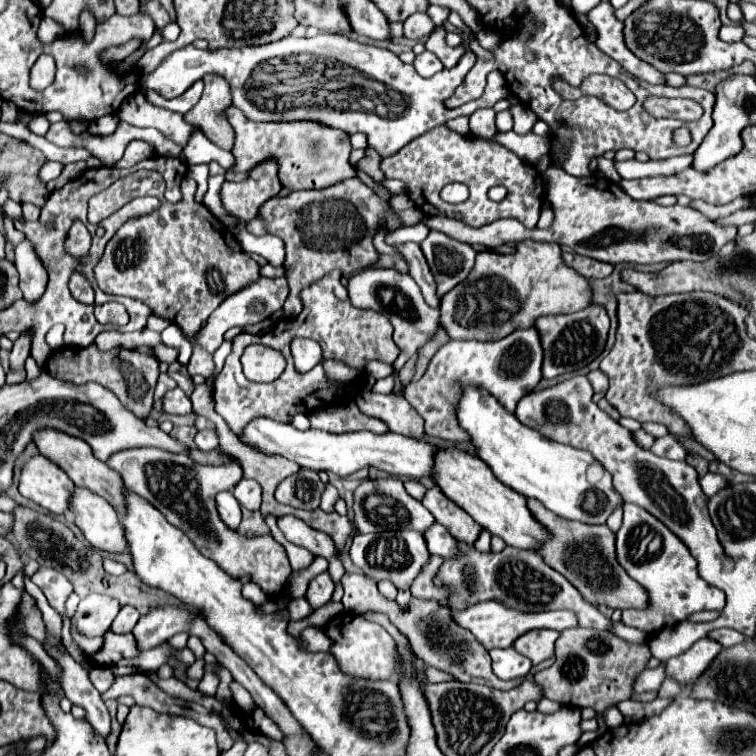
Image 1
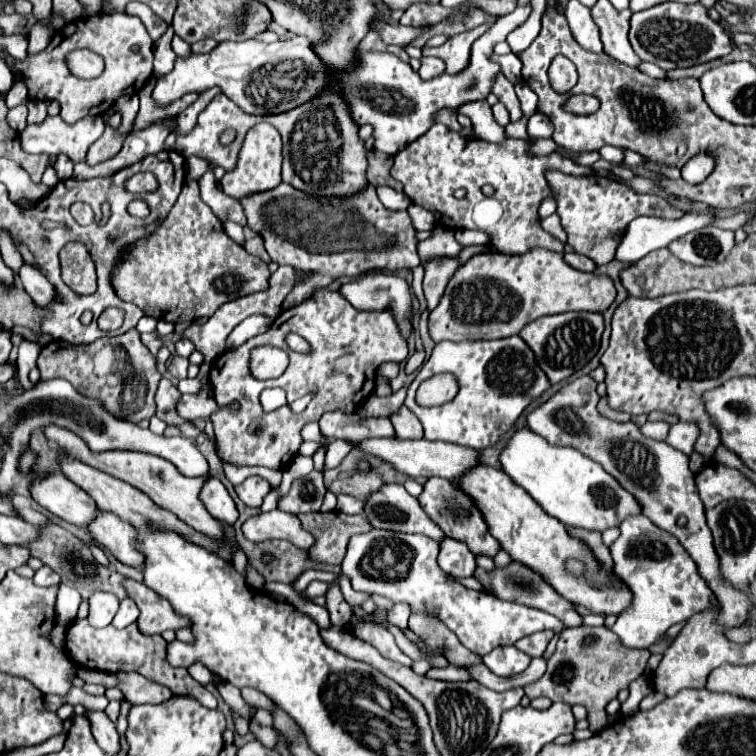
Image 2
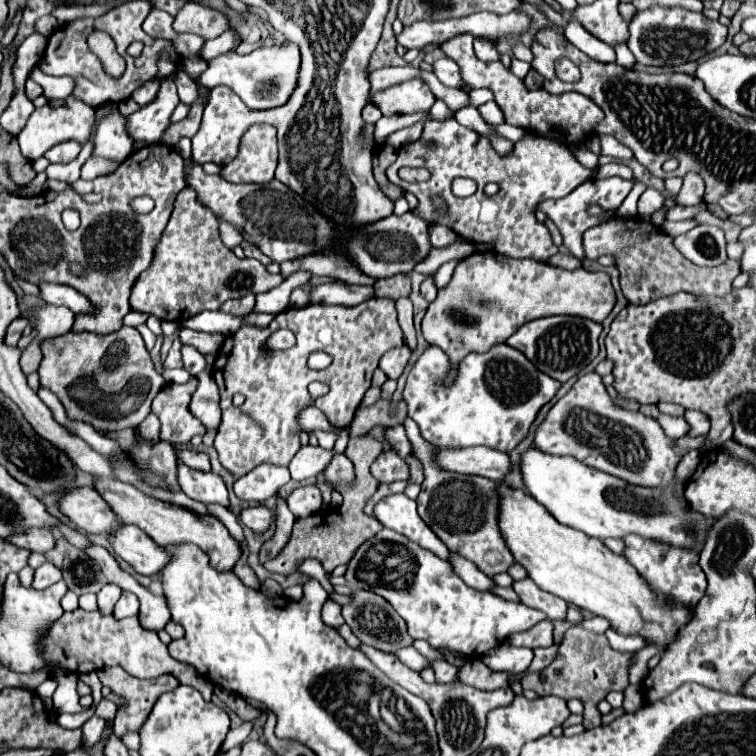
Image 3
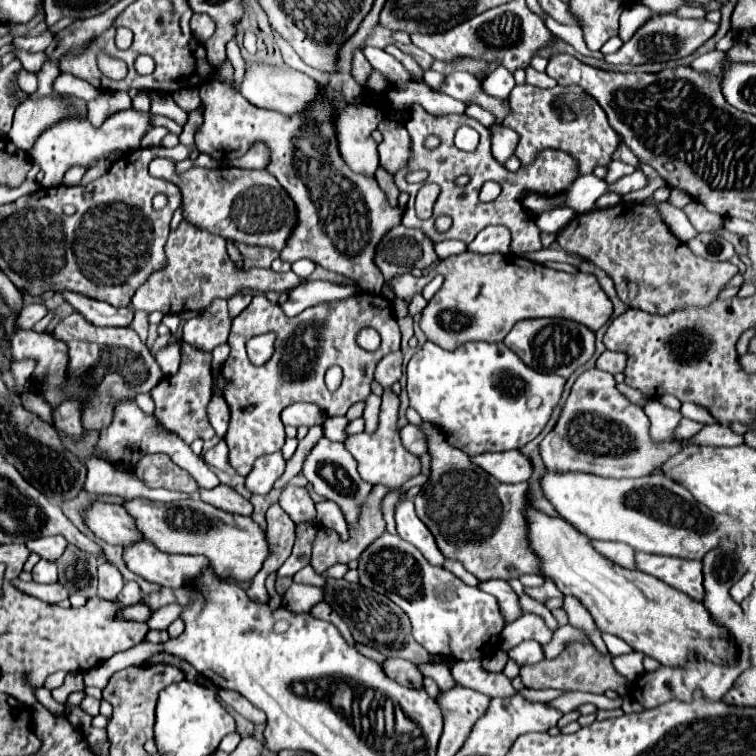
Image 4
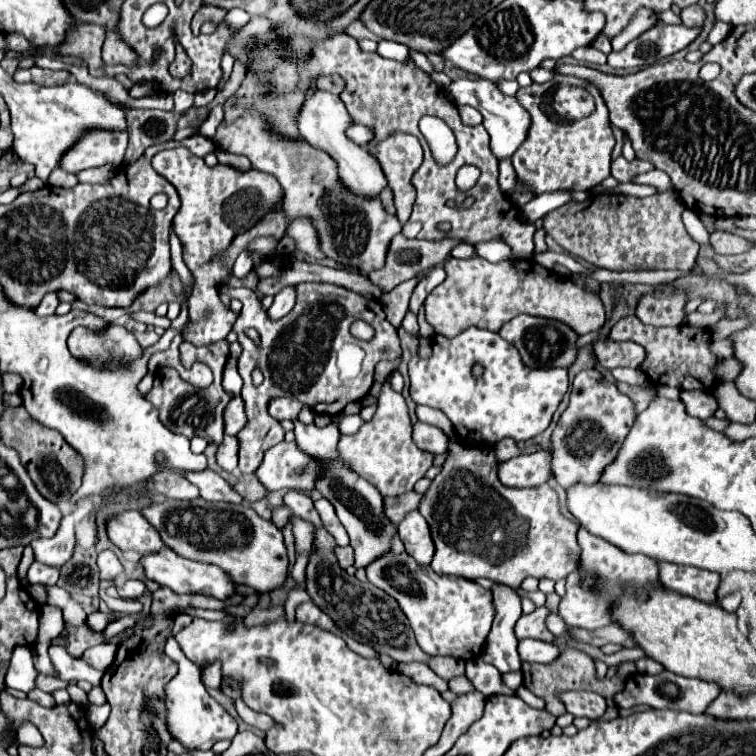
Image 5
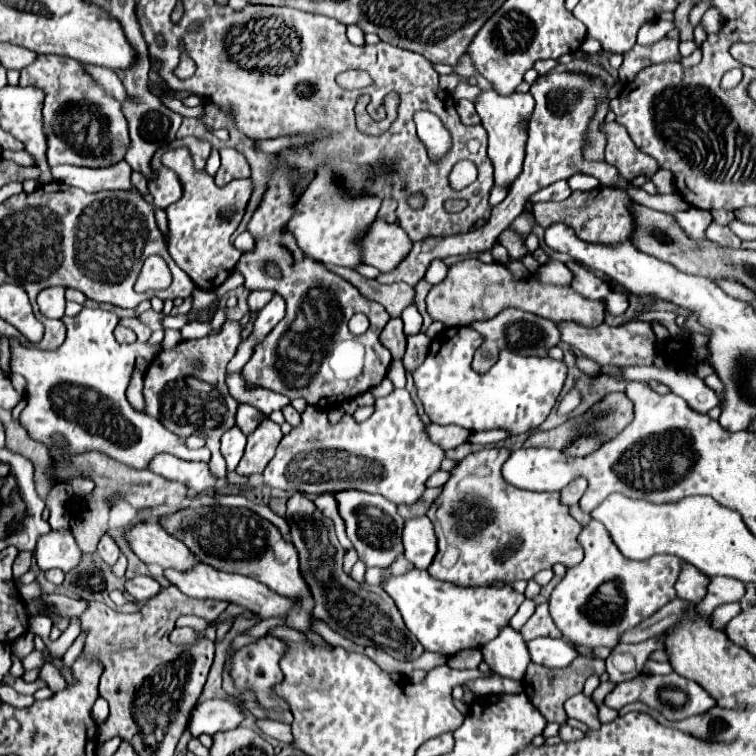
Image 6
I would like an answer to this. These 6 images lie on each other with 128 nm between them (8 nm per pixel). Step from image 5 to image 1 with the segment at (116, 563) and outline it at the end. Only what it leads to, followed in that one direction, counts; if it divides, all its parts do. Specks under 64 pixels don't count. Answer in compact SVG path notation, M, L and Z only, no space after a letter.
M90 594L84 600L80 600L78 610L72 616L72 620L78 632L86 636L102 636L110 628L118 610L120 610L120 604L116 598L102 596L102 594Z

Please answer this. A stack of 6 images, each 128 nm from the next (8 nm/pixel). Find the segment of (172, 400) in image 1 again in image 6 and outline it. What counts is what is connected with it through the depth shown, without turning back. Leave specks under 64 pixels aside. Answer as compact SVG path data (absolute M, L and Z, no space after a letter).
M240 404L240 406L238 406L236 424L238 424L238 428L240 428L246 436L252 434L252 432L258 428L258 424L260 424L262 418L264 418L264 414L262 414L260 410L256 410L256 408L248 406L248 404Z

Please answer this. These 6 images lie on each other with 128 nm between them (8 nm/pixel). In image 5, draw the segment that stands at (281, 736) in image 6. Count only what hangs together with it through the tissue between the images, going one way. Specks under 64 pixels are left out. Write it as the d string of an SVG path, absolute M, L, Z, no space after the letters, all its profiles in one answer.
M234 700L234 706L236 706L238 716L240 716L246 724L250 724L250 726L262 730L262 732L266 732L266 730L270 730L270 728L276 726L274 718L270 718L268 714L262 714L262 712L254 712L254 710L248 708L242 700Z

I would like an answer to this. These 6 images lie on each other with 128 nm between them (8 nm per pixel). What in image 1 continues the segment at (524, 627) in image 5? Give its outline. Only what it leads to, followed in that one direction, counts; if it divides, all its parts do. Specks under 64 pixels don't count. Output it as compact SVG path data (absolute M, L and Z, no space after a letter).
M532 630L520 636L516 640L514 650L524 654L526 658L532 660L532 664L540 664L542 660L550 658L554 654L554 642L558 638L558 632L552 630Z

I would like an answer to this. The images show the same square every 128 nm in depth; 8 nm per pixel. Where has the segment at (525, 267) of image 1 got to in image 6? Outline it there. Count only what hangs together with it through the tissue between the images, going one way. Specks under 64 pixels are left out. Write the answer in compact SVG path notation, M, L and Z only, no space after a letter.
M462 260L450 266L448 276L428 292L426 304L432 320L440 320L446 326L466 326L474 320L488 320L496 316L500 308L508 306L534 312L556 322L572 320L584 326L598 326L604 322L604 304L582 298L570 286L544 286L534 276L528 276L526 280L514 280L506 266L498 262L484 264L480 260Z

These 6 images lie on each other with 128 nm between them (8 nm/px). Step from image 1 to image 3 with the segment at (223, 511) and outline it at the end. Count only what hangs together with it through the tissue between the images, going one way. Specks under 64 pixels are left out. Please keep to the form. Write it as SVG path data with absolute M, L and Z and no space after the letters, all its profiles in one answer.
M180 464L178 480L180 480L180 488L186 492L188 498L198 502L216 502L226 508L230 506L224 480L218 474L200 472L200 470L188 468L186 464Z

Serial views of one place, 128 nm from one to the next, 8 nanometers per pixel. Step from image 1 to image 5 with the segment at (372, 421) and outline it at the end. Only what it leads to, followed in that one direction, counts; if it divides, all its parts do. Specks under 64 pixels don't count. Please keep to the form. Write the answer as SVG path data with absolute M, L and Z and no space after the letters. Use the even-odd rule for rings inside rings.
M272 398L268 402L268 412L276 418L276 420L294 420L298 416L302 408L302 402L298 402L296 398ZM424 422L414 424L412 438L416 440L416 444L420 448L424 448L432 454L444 454L444 452L448 452L450 444L456 442L454 436L448 436L438 426L430 426L430 424L424 424Z

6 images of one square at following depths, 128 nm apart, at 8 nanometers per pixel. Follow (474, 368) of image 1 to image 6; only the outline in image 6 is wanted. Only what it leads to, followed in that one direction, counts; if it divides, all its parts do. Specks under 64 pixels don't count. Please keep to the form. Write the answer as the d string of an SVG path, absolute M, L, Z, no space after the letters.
M468 326L446 328L430 342L424 364L414 372L418 398L422 400L430 420L434 424L458 424L462 428L468 428L470 432L506 428L510 434L522 434L532 428L538 428L554 408L556 398L564 386L566 364L562 360L540 358L540 356L518 356L510 350L502 350L498 362L486 374L478 374L472 368L472 356L480 344L482 336Z

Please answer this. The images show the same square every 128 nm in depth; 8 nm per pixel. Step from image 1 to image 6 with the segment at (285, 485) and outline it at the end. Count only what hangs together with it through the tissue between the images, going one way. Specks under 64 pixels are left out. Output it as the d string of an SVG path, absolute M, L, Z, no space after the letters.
M292 494L288 498L286 522L290 526L290 542L296 546L300 556L302 576L312 592L312 614L316 618L356 644L370 646L372 642L372 646L384 650L396 660L402 660L402 656L404 660L414 660L424 654L424 646L408 632L390 594L380 586L370 588L368 584L358 584L342 570L344 548L334 534L334 524L314 506L306 494Z

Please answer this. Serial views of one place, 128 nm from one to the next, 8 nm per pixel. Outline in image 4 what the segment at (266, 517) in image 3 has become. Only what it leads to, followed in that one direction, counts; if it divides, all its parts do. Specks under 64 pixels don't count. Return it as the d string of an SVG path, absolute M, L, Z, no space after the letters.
M218 484L216 488L210 488L210 490L200 488L200 498L226 512L236 512L236 514L244 514L244 516L252 514L252 504L226 484Z

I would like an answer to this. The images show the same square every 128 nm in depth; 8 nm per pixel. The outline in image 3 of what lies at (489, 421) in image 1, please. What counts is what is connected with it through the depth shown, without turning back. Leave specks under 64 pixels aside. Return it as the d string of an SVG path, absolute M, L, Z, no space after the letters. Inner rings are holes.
M534 446L522 456L522 476L530 496L534 496L560 524L566 524L600 540L626 538L628 534L636 534L652 542L696 550L698 544L706 542L708 532L714 524L714 518L706 518L700 512L692 510L686 500L668 486L644 488L628 484L616 476L580 464L572 456L548 456L544 452L538 452ZM660 502L664 506L662 512L656 510ZM690 522L692 534L686 532L686 526Z

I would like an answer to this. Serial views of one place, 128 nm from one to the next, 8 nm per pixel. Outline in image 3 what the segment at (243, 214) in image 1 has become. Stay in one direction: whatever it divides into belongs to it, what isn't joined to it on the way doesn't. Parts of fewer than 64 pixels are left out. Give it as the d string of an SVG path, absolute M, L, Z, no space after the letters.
M256 124L242 136L238 155L222 166L220 175L234 184L264 184L274 178L276 160L276 130L268 124Z

